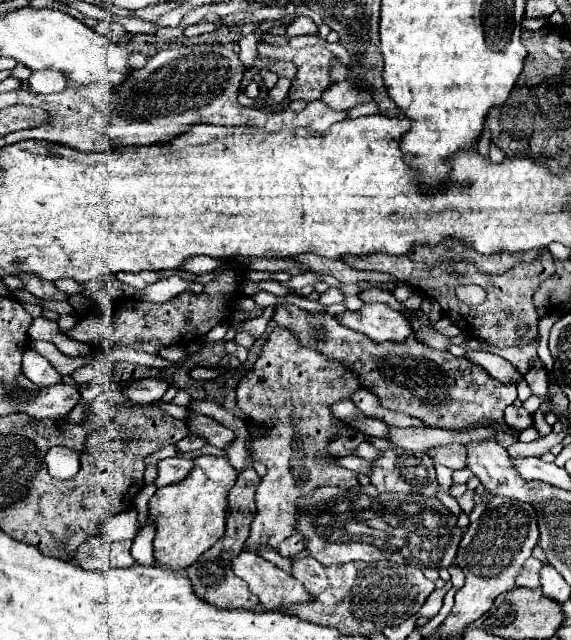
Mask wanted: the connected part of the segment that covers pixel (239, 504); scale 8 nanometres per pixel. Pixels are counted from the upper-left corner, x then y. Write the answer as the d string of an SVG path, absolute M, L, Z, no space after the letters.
M255 468L253 470L243 470L237 474L239 482L235 482L235 486L229 492L229 516L227 516L227 530L225 536L219 538L219 542L215 546L211 546L205 554L201 554L201 558L197 558L197 562L193 566L189 566L187 570L187 578L193 584L193 590L197 592L197 596L217 608L255 608L259 606L259 600L255 594L249 592L249 588L245 586L245 582L241 578L237 578L233 574L231 568L231 560L243 552L243 544L249 536L249 526L255 514L255 488L261 482L261 478L257 476Z

